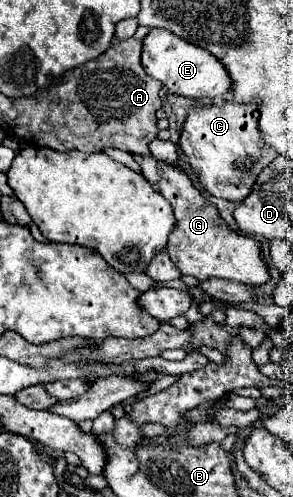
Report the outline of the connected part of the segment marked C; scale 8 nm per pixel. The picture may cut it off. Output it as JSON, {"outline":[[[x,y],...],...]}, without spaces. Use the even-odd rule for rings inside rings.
{"outline":[[[226,101],[220,105],[194,105],[182,125],[178,139],[192,171],[198,175],[200,185],[214,197],[228,201],[244,201],[250,193],[258,173],[270,165],[276,151],[260,139],[258,105]]]}

